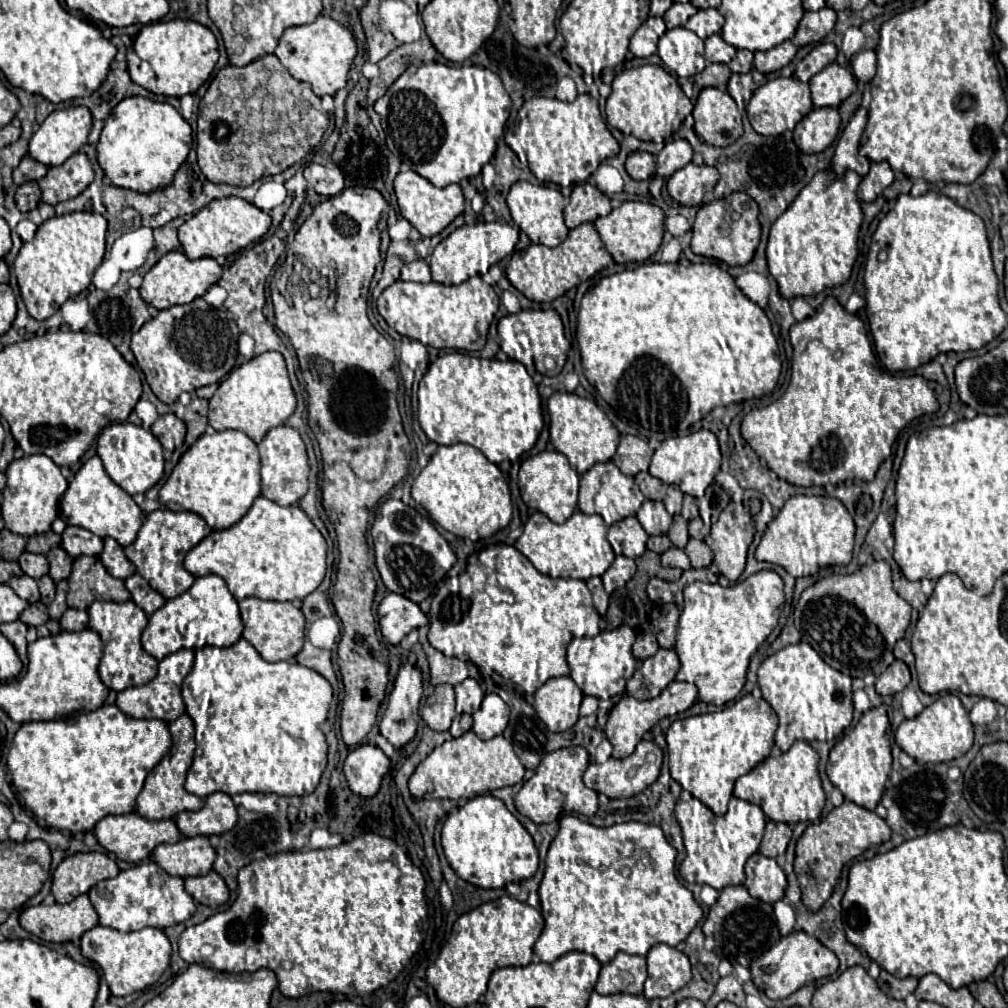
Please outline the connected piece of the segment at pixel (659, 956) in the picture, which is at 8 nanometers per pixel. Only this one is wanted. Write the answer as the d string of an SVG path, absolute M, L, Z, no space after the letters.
M668 944L652 946L646 955L646 964L648 980L644 982L644 996L650 1000L674 994L692 978L686 954Z

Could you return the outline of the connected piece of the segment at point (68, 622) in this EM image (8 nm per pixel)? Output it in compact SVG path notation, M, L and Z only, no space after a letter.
M68 608L62 618L60 618L60 624L64 630L70 630L70 632L80 632L84 628L88 628L88 614L86 610L76 610L76 608Z

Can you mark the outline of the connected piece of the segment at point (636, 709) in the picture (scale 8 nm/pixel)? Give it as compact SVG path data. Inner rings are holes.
M670 682L660 696L652 698L652 700L636 700L632 696L624 696L610 712L608 716L608 722L606 722L606 738L610 740L610 744L614 746L614 752L612 756L614 758L626 758L634 752L634 746L642 740L642 736L656 724L660 722L662 718L666 716L676 716L684 710L688 710L694 702L696 702L696 696L698 696L698 690L694 684L690 682Z

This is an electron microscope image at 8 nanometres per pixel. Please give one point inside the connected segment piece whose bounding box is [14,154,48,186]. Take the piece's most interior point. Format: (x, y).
(29, 169)

